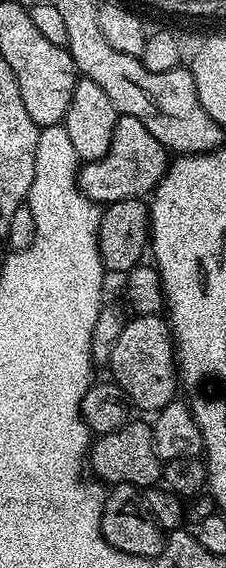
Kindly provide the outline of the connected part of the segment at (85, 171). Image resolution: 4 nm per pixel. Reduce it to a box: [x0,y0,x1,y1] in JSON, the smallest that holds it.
[77,115,170,207]

